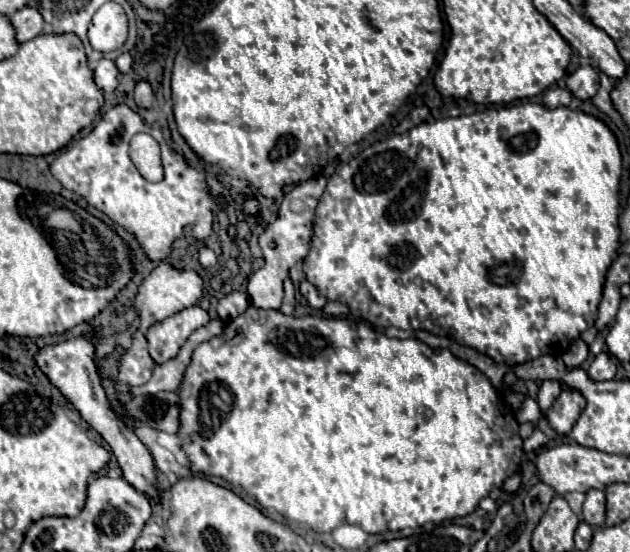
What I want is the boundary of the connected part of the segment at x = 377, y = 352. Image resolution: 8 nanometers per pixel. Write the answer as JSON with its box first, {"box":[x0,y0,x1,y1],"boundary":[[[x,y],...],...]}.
{"box":[178,306,524,534],"boundary":[[[248,306],[244,314],[236,316],[224,326],[220,336],[202,342],[194,350],[184,372],[184,380],[178,388],[178,396],[178,436],[182,440],[182,450],[186,452],[192,474],[218,476],[234,486],[242,486],[258,500],[262,508],[274,508],[286,520],[306,524],[316,532],[332,532],[342,524],[358,524],[368,534],[380,534],[472,514],[478,502],[488,496],[492,488],[500,488],[504,480],[516,472],[524,454],[522,440],[516,432],[518,426],[514,420],[510,420],[510,408],[478,368],[452,356],[452,352],[446,348],[426,352],[426,344],[416,338],[388,338],[362,322],[352,324],[350,320],[342,318],[294,318],[282,314],[280,310],[260,310],[256,306]]]}

